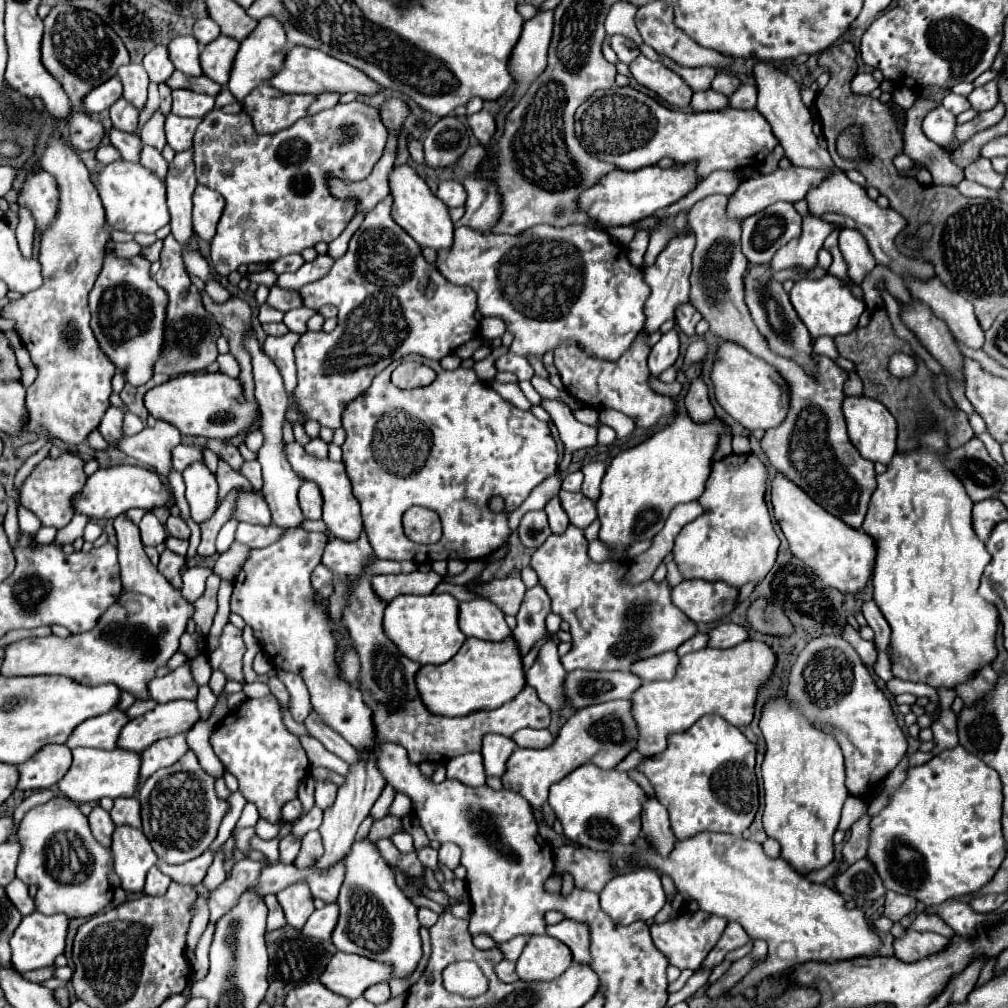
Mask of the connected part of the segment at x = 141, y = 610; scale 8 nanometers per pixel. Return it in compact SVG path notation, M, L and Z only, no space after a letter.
M125 514L113 520L117 534L119 566L121 566L121 596L107 608L97 620L95 628L59 638L55 634L45 638L25 638L5 648L5 662L1 666L3 676L67 676L83 686L115 684L135 696L135 700L147 700L147 684L155 678L155 672L169 662L179 650L179 638L185 632L187 620L193 614L193 604L181 598L159 570L149 562L139 528Z

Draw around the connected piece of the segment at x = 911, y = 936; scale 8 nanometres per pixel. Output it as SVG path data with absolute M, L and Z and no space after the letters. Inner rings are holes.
M907 930L903 938L895 940L895 958L901 962L917 962L943 952L951 944L949 938L933 932Z

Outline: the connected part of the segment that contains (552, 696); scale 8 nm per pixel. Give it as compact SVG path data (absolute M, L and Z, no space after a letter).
M547 640L539 648L535 664L527 672L527 684L537 690L539 698L551 710L557 710L563 706L563 692L561 692L563 678L565 678L565 668L557 654L557 642Z

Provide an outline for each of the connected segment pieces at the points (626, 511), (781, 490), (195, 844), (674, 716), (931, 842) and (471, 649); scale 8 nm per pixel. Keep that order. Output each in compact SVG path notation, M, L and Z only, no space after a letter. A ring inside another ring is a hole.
M675 414L665 428L611 460L601 482L597 514L601 522L599 540L615 550L615 560L623 560L623 550L629 544L651 540L677 504L693 502L703 494L713 454L725 432L727 424L721 418L697 424L689 414Z
M777 474L773 480L771 504L775 518L785 538L789 540L793 556L805 562L823 586L835 588L841 594L849 596L865 590L865 586L871 582L877 558L877 544L873 538L819 508L803 490L799 490L793 482L787 482L787 478L783 478L781 474Z
M189 750L173 766L157 770L139 790L143 834L151 842L159 862L183 864L203 854L217 836L217 828L229 810L229 802L221 800L215 792L215 778L209 776L197 756ZM175 778L179 780L161 780Z
M747 640L727 650L707 648L683 656L673 680L645 682L631 698L633 714L639 722L639 752L643 756L663 752L671 734L689 730L705 714L717 714L737 728L749 726L755 716L759 688L773 678L775 666L777 654L773 648L757 640Z
M963 746L947 748L929 762L909 768L903 786L893 794L887 808L871 818L871 838L867 856L875 862L887 890L909 894L925 906L939 906L951 898L959 898L983 888L993 880L1007 854L1001 832L999 776L983 760L963 750Z
M467 638L451 662L445 662L443 666L421 666L415 682L419 696L431 714L467 716L477 710L497 708L515 698L515 694L525 686L525 672L513 638L501 644Z

